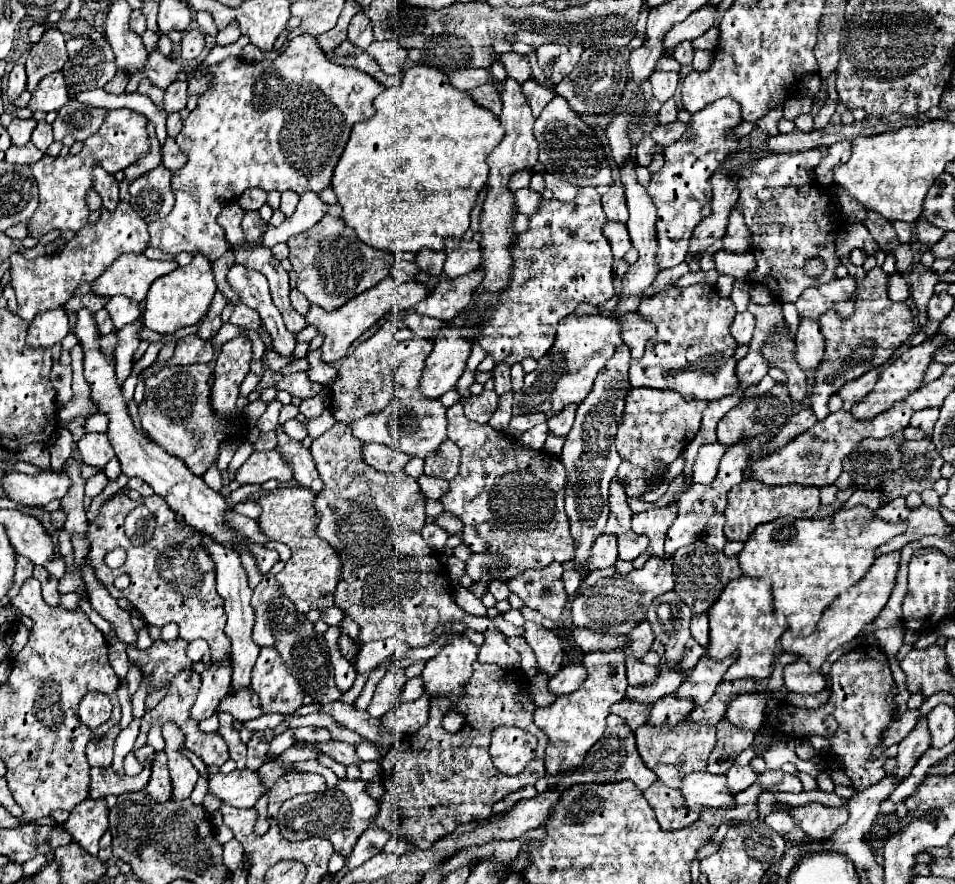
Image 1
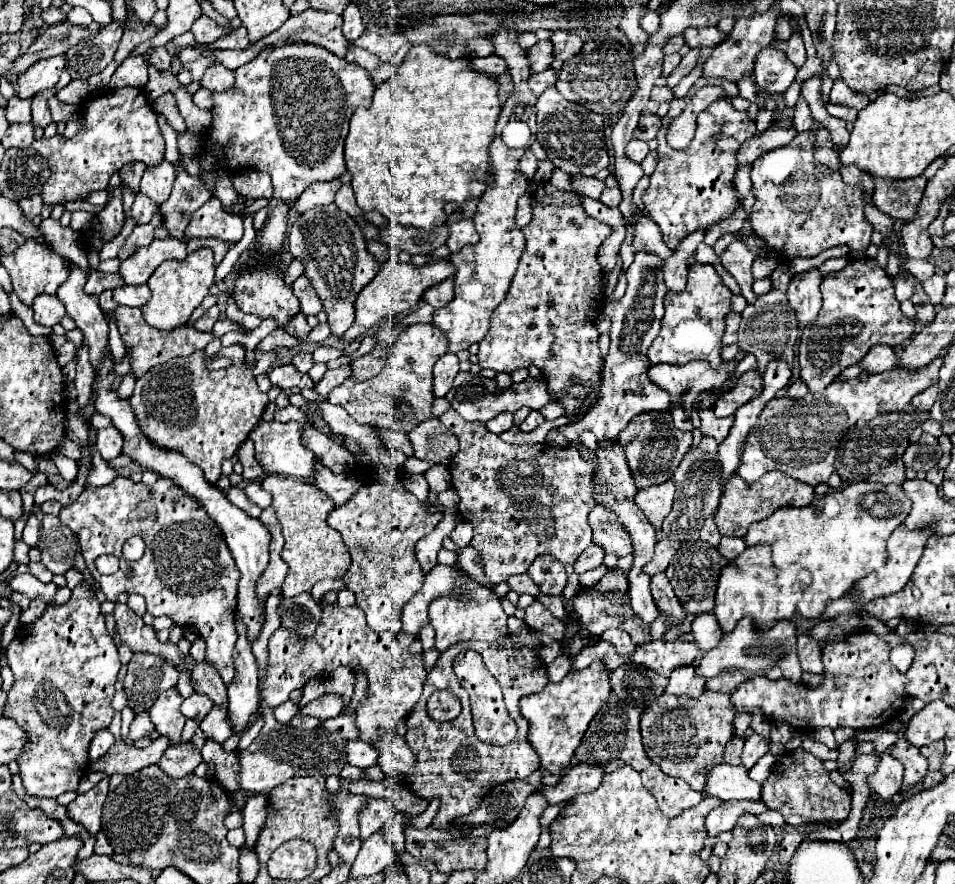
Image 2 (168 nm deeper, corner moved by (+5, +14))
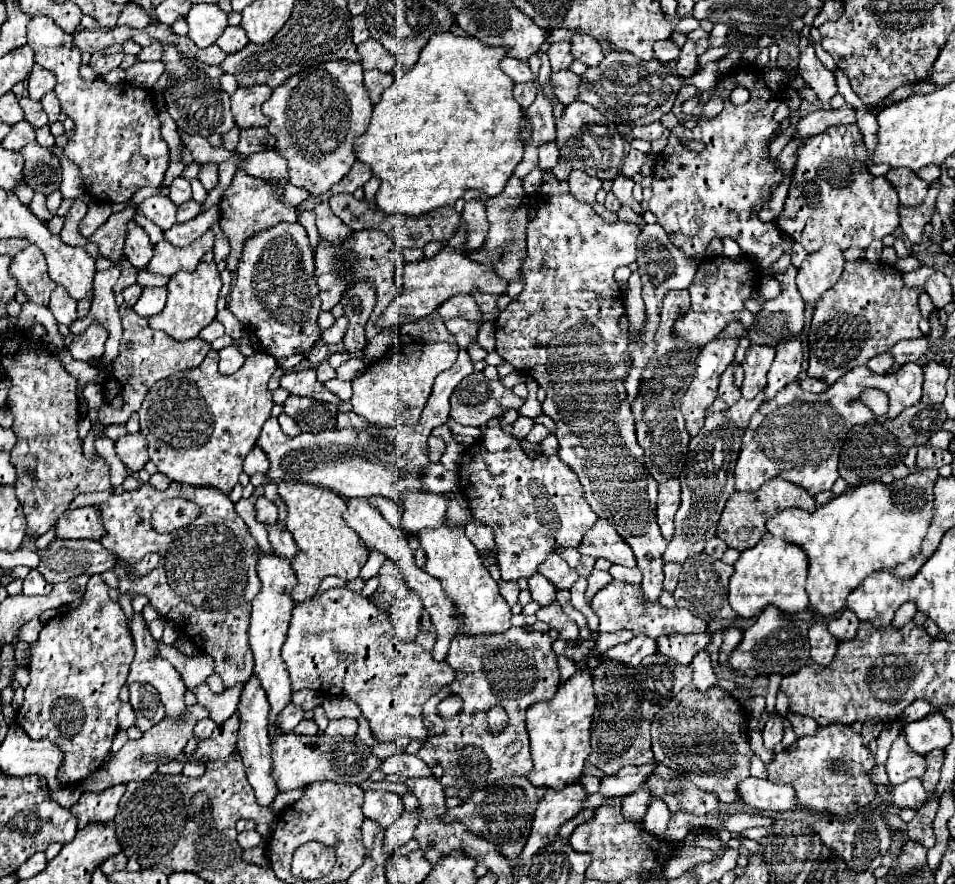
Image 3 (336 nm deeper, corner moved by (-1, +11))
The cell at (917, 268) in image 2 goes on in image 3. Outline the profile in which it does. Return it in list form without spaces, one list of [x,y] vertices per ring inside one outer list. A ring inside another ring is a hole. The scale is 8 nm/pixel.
[[[908,256],[908,258],[900,258],[896,264],[894,264],[894,268],[898,268],[898,272],[912,272],[912,270],[916,270],[916,268],[920,268],[922,266],[922,262],[920,260],[916,260],[914,256]]]

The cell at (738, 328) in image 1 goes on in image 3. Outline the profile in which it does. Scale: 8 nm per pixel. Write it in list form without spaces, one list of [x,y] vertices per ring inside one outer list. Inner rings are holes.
[[[718,338],[718,340],[712,340],[710,344],[706,344],[700,354],[698,354],[698,360],[696,360],[696,372],[694,372],[694,380],[690,384],[690,388],[686,390],[686,394],[682,396],[682,414],[686,418],[686,430],[690,432],[690,436],[696,436],[702,426],[704,426],[704,410],[716,400],[716,390],[718,390],[718,382],[720,382],[720,376],[722,372],[728,368],[730,362],[734,362],[734,352],[736,352],[736,346],[738,346],[738,338]]]

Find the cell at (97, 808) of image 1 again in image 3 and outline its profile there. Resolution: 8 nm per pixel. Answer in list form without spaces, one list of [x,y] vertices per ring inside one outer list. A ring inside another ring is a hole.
[[[124,784],[112,786],[102,792],[82,794],[80,800],[70,808],[70,814],[78,820],[78,828],[86,828],[86,824],[110,824],[114,820],[118,800],[124,794]]]

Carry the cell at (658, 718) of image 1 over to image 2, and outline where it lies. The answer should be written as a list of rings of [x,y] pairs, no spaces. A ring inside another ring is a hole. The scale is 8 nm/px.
[[[682,665],[670,675],[670,683],[666,687],[666,693],[672,695],[690,695],[690,697],[700,697],[704,691],[704,677],[696,675],[694,665]]]

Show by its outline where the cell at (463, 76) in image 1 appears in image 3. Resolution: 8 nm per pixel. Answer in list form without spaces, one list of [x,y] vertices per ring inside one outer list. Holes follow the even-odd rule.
[[[502,58],[500,68],[514,80],[514,82],[532,82],[536,76],[530,72],[526,62],[520,62],[516,58]]]

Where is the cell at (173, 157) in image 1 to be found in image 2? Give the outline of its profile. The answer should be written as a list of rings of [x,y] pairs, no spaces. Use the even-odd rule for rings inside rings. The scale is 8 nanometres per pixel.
[[[182,161],[176,167],[176,181],[174,181],[174,189],[168,197],[168,201],[164,201],[160,205],[160,213],[164,219],[164,227],[168,229],[168,233],[176,239],[186,239],[184,237],[184,229],[190,221],[190,215],[202,207],[208,199],[210,199],[210,191],[204,187],[200,177],[190,177],[184,167]]]

